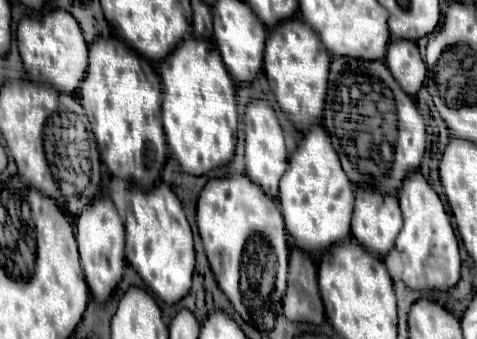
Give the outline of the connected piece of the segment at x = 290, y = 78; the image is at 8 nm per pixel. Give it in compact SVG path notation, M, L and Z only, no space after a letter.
M300 19L284 21L278 25L270 37L264 51L264 71L268 77L268 85L278 101L282 113L292 121L292 125L300 131L310 129L314 123L322 119L324 99L328 89L328 69L330 69L330 55L320 45L320 39L306 23Z

